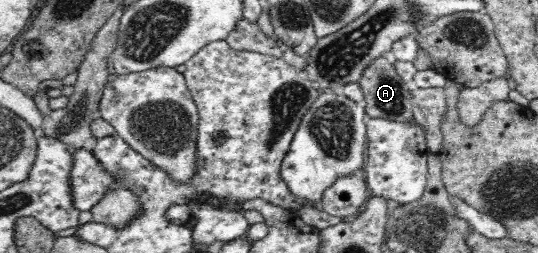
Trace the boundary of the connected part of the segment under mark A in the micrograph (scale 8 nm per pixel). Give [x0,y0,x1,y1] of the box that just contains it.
[358,57,414,121]

